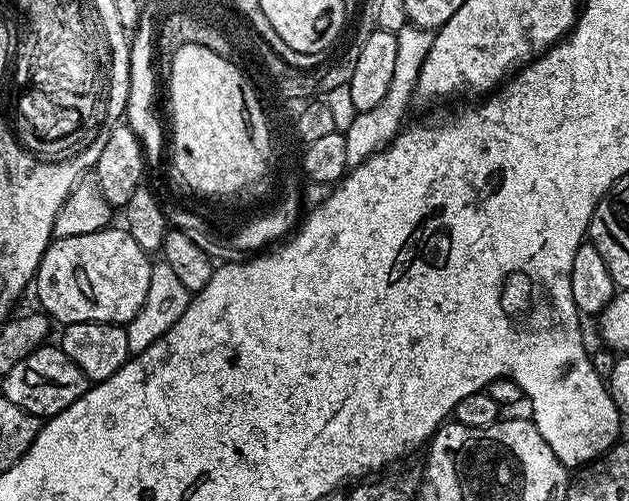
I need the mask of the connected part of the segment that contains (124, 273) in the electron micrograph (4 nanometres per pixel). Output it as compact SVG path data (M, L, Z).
M105 228L98 232L86 232L86 236L66 236L53 238L44 250L42 260L36 269L34 290L40 301L39 309L47 314L49 319L69 322L114 322L127 324L134 320L149 291L153 259L128 234L127 229L112 230Z

